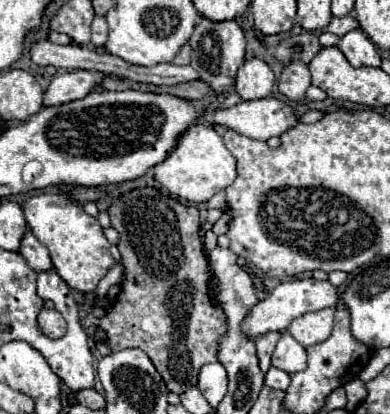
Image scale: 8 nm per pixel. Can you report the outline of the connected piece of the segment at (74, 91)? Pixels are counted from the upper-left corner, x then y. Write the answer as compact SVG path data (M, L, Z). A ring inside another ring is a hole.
M73 70L67 74L59 74L51 80L49 88L45 90L43 106L59 106L65 102L85 98L103 78L105 74L89 70Z

